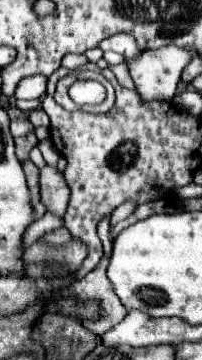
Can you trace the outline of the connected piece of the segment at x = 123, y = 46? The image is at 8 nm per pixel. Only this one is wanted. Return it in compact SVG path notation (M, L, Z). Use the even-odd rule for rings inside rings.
M117 33L117 35L109 37L109 39L103 39L103 41L99 43L99 47L101 47L103 51L121 53L125 59L135 59L135 57L141 53L141 51L137 49L135 37L129 35L129 33Z

